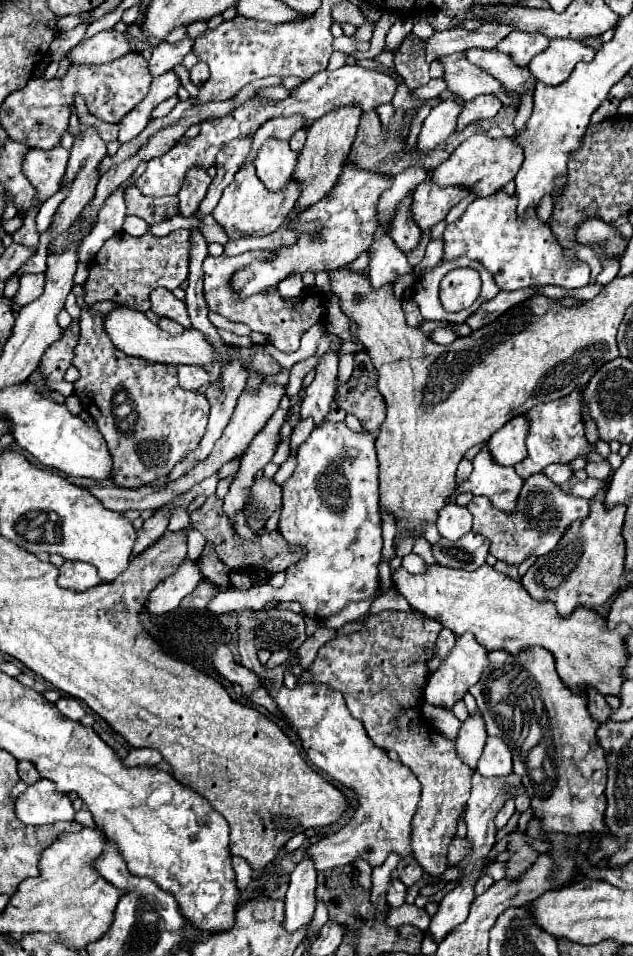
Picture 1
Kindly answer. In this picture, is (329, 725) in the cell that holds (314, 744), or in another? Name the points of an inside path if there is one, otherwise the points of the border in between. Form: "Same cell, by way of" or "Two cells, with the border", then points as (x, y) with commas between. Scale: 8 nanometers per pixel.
Same cell, by way of (317, 743)

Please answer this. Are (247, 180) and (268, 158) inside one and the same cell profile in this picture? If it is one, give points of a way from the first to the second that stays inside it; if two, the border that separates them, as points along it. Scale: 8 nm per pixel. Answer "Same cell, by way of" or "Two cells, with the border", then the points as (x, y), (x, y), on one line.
Two cells, with the border (254, 165), (256, 174), (267, 191), (281, 192), (289, 187), (291, 183), (297, 181)

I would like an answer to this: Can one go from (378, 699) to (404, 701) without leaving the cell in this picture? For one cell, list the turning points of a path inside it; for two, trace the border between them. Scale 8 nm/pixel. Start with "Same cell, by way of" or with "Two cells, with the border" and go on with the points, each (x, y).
Same cell, by way of (390, 692)

